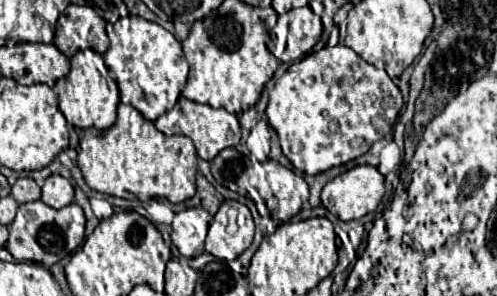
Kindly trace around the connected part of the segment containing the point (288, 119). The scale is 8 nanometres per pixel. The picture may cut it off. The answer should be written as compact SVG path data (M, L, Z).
M339 43L335 47L323 47L321 51L309 53L281 75L269 91L267 117L269 125L279 135L283 155L293 163L293 167L305 175L317 175L361 157L377 139L385 137L393 129L399 115L397 99L403 97L385 69L367 65L353 49Z

